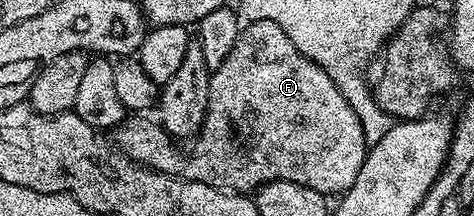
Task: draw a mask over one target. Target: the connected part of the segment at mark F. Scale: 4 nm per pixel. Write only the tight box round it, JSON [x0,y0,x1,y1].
[112,19,367,197]

